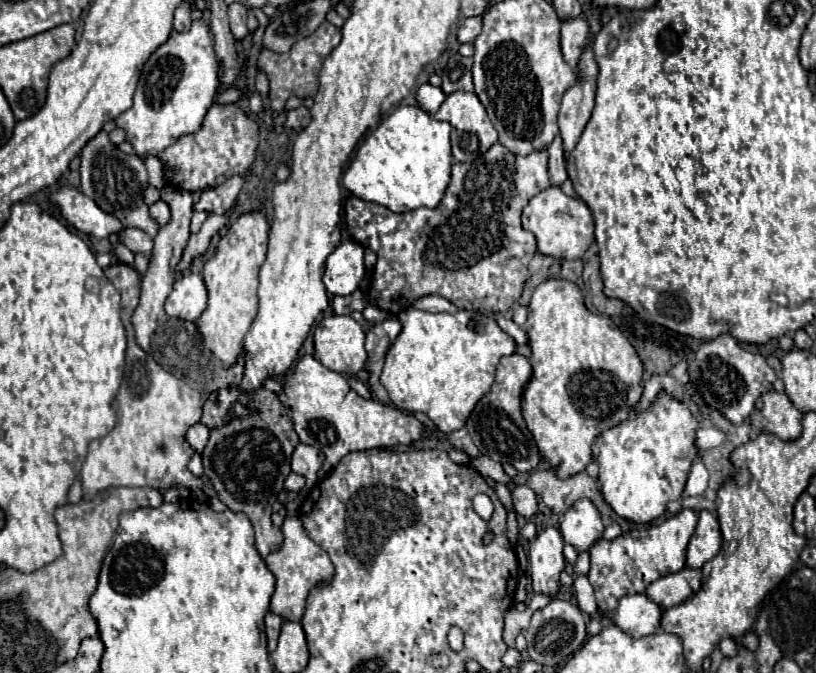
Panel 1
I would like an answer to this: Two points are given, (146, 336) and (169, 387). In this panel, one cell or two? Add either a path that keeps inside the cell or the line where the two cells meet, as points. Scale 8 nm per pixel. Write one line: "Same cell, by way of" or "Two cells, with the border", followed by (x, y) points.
Two cells, with the border (132, 323), (134, 324), (138, 345), (146, 353), (149, 353), (166, 371), (173, 373), (178, 379), (182, 379), (189, 386)

